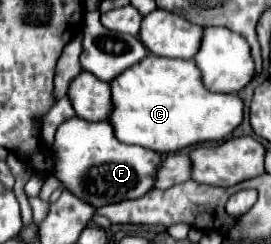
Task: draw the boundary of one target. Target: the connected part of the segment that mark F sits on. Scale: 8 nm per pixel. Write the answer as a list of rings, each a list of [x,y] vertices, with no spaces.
[[[78,116],[64,120],[56,128],[52,152],[54,160],[58,160],[52,176],[56,176],[66,190],[94,208],[144,196],[148,190],[152,190],[154,172],[160,164],[158,152],[118,142],[112,126],[106,120],[88,122]]]

